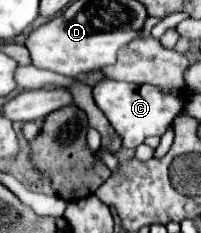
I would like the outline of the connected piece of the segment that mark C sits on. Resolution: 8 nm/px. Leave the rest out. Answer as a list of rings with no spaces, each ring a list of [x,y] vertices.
[[[104,79],[102,83],[98,83],[92,89],[92,95],[98,109],[106,115],[110,125],[124,139],[126,149],[136,149],[150,135],[160,137],[168,129],[176,113],[182,111],[184,105],[180,93],[164,93],[164,89],[156,89],[154,85],[134,85],[126,81],[114,81],[114,79]]]

